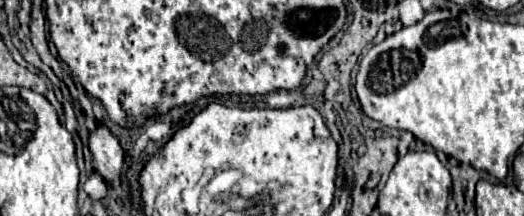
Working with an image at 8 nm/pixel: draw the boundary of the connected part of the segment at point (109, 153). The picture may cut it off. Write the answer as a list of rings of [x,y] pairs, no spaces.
[[[99,124],[97,130],[89,136],[89,148],[93,154],[95,172],[111,186],[119,186],[123,168],[123,150],[119,140],[109,132],[109,128]]]

